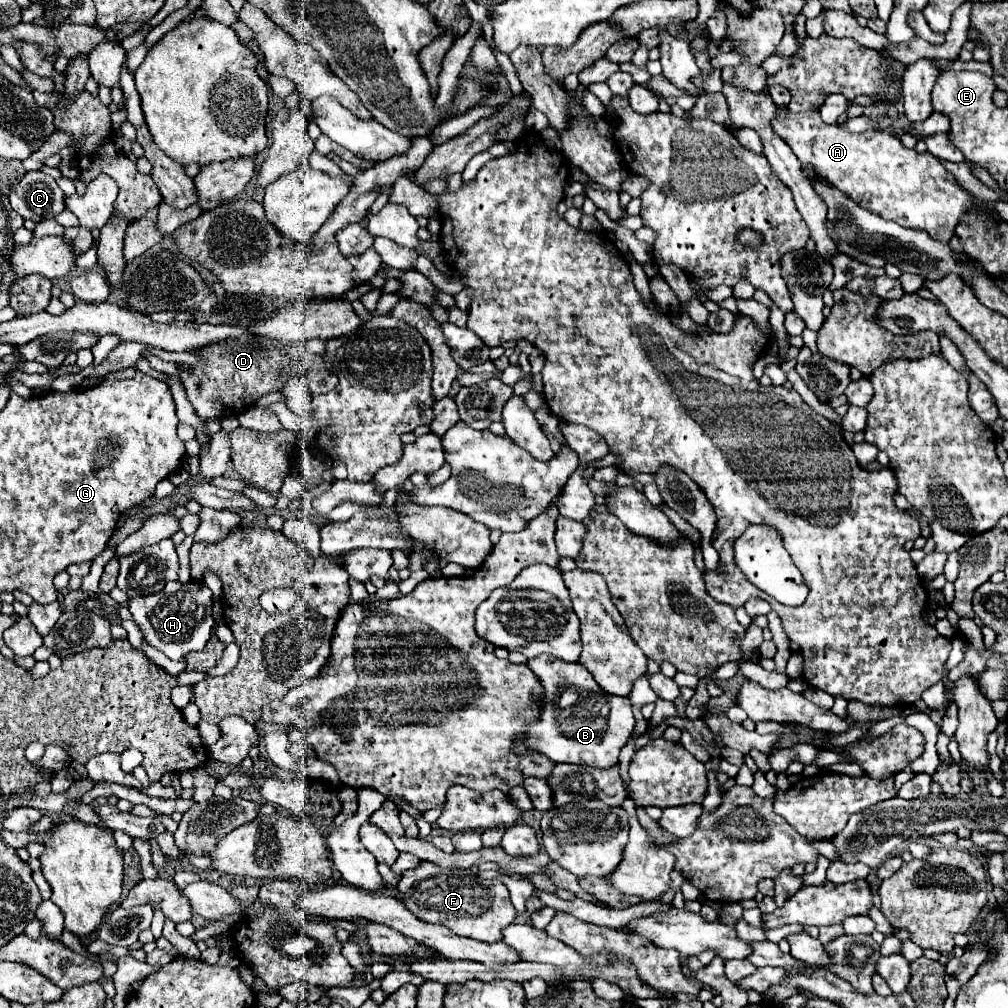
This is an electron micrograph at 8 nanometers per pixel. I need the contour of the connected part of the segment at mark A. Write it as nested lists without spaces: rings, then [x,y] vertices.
[[[802,111],[802,113],[786,113],[776,115],[772,119],[772,131],[784,139],[802,165],[810,167],[812,177],[826,181],[828,185],[842,191],[846,197],[856,201],[860,207],[868,209],[870,213],[880,215],[882,219],[896,221],[908,229],[922,229],[932,239],[948,243],[952,239],[956,221],[964,211],[968,211],[976,203],[984,203],[976,199],[972,193],[962,189],[954,177],[944,169],[944,165],[930,153],[916,153],[914,149],[906,149],[896,135],[888,131],[866,131],[866,133],[850,133],[840,125],[826,125],[818,111]]]

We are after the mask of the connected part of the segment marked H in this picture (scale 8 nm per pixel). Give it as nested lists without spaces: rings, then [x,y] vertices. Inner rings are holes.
[[[170,581],[162,593],[132,599],[128,609],[144,639],[172,661],[184,659],[190,651],[202,651],[214,631],[212,591],[204,583]]]

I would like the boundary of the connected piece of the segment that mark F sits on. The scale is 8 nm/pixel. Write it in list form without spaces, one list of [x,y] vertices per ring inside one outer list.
[[[424,861],[420,867],[402,873],[402,879],[398,883],[398,895],[404,897],[404,905],[420,919],[446,925],[460,937],[470,937],[486,943],[500,941],[502,929],[508,927],[516,917],[516,909],[504,883],[480,879],[468,869],[438,867],[430,861]]]

